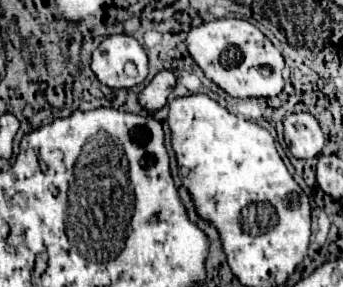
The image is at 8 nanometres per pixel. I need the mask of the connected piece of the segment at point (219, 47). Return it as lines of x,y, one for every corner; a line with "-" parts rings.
222,18
200,24
188,32
186,46
200,70
234,98
268,98
278,96
284,88
284,58
280,50
246,20

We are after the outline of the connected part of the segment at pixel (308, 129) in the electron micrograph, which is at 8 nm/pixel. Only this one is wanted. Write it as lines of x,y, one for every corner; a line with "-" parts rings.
290,114
284,120
284,142
296,158
314,158
322,152
326,140
318,126
318,120
308,114

